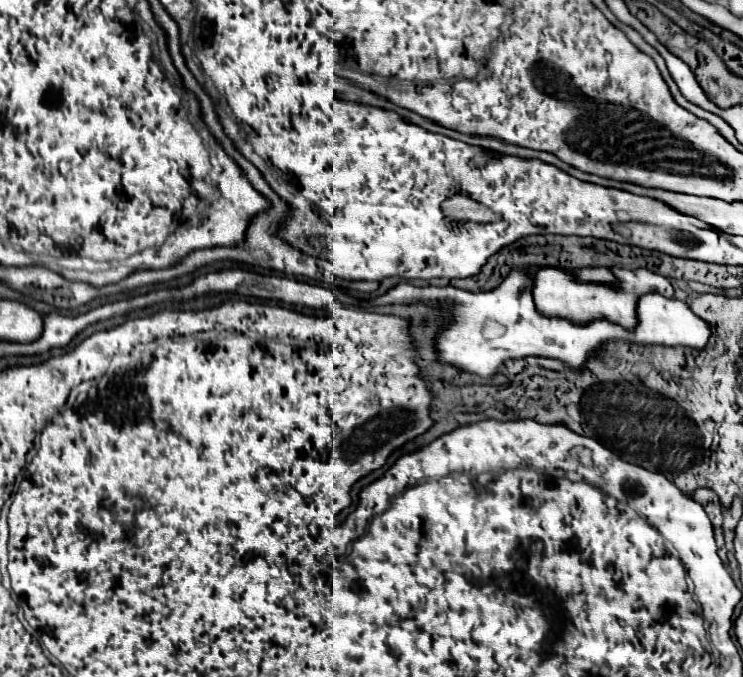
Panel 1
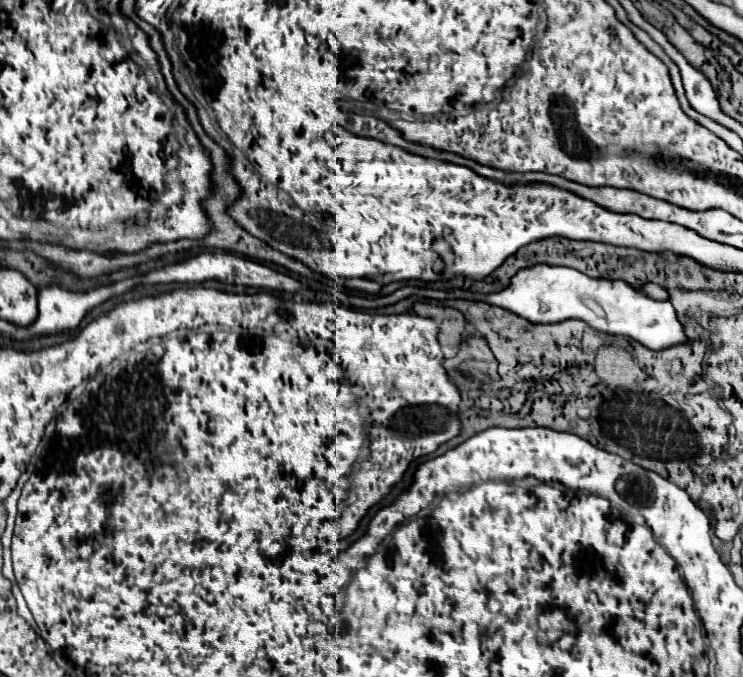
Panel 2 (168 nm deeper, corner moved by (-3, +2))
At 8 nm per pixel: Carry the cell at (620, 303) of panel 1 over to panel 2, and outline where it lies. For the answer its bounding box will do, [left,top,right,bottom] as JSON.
[641,282,669,298]

